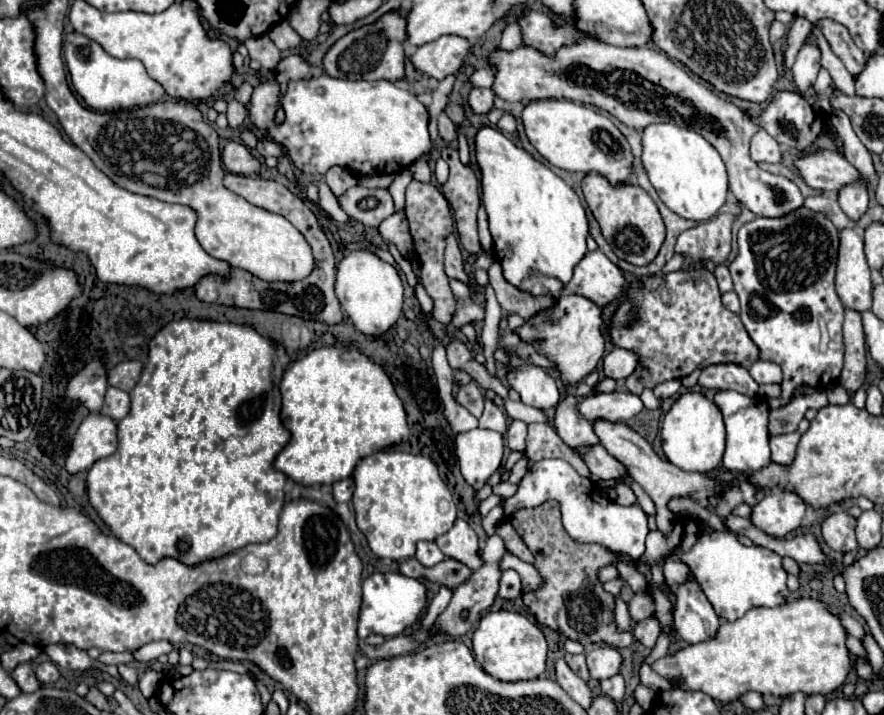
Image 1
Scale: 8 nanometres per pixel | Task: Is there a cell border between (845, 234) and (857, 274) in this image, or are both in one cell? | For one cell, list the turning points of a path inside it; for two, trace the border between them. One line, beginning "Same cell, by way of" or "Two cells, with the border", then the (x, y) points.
Same cell, by way of (855, 271)

